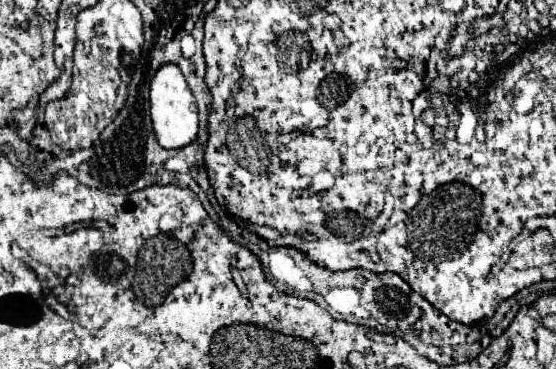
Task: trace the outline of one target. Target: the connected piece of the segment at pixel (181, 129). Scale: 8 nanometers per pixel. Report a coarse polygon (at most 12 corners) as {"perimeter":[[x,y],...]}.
{"perimeter":[[178,65],[150,83],[150,115],[164,149],[198,135],[198,107]]}

